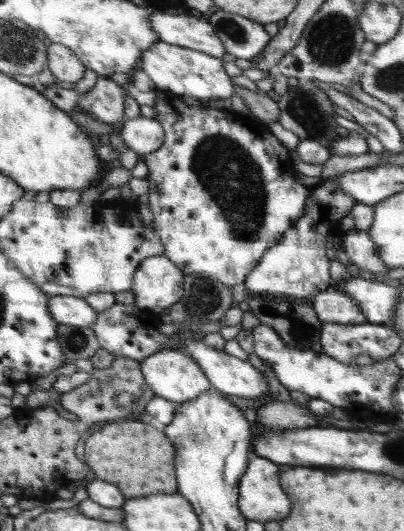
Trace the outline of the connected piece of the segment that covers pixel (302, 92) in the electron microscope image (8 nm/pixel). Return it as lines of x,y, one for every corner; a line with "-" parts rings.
298,79
297,87
291,87
284,94
280,95
278,101
278,108
281,110
280,120
278,121
281,126
288,131
295,133
300,139
303,140
317,140
324,148
330,151
330,155
334,155
331,152
332,146
336,141
340,140
340,135
337,133
337,128
340,126
337,124
335,116
332,111
333,103
328,99
327,93
321,91
317,85
313,85
312,80

